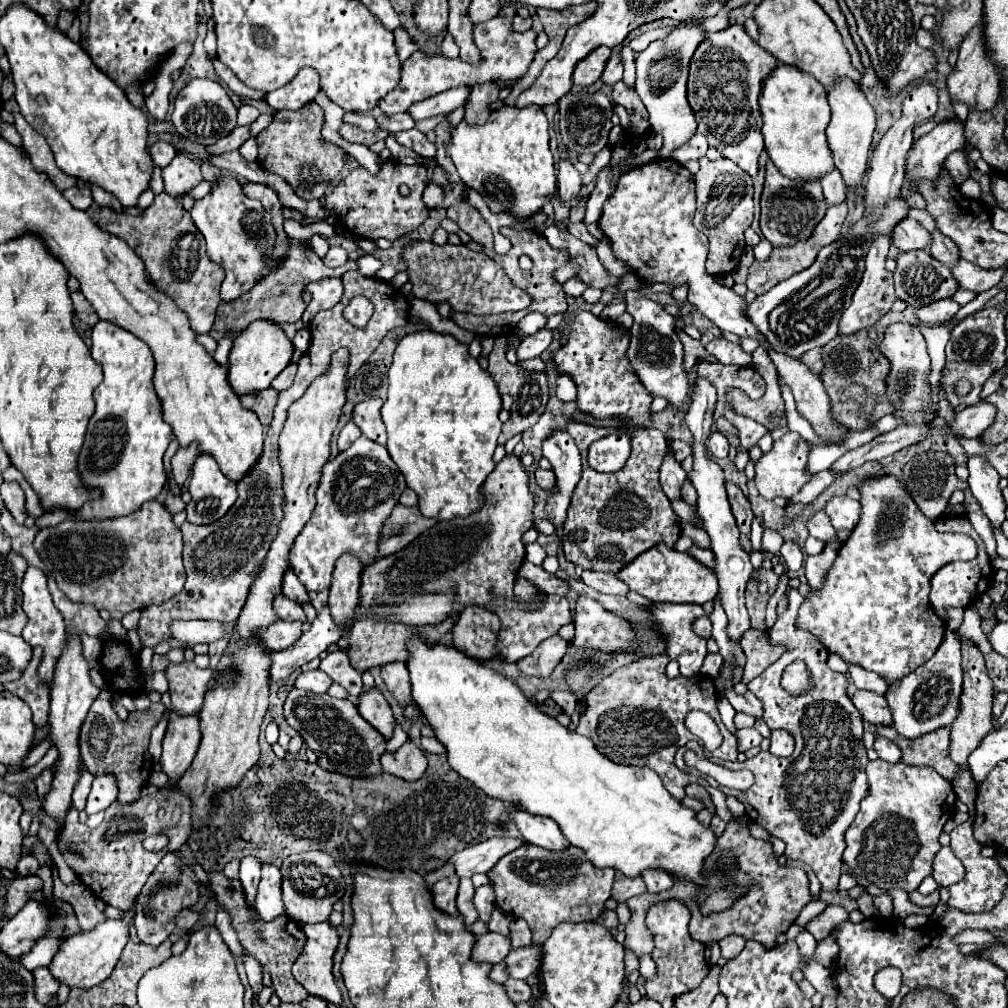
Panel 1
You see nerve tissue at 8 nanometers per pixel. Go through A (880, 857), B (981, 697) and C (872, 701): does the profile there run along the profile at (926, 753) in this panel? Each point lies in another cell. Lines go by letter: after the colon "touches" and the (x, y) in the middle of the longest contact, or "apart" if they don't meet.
A: touches (930, 766)
B: touches (949, 749)
C: touches (883, 724)

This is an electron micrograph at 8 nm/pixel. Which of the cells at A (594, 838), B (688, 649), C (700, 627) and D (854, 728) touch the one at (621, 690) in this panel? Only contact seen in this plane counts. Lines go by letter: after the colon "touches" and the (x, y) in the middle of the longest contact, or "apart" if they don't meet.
A: touches (629, 765)
B: touches (690, 676)
C: apart
D: touches (725, 761)

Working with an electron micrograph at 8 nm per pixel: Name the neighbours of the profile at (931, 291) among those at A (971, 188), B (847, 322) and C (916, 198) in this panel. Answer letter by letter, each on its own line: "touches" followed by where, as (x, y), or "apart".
A: apart
B: touches (894, 285)
C: apart

